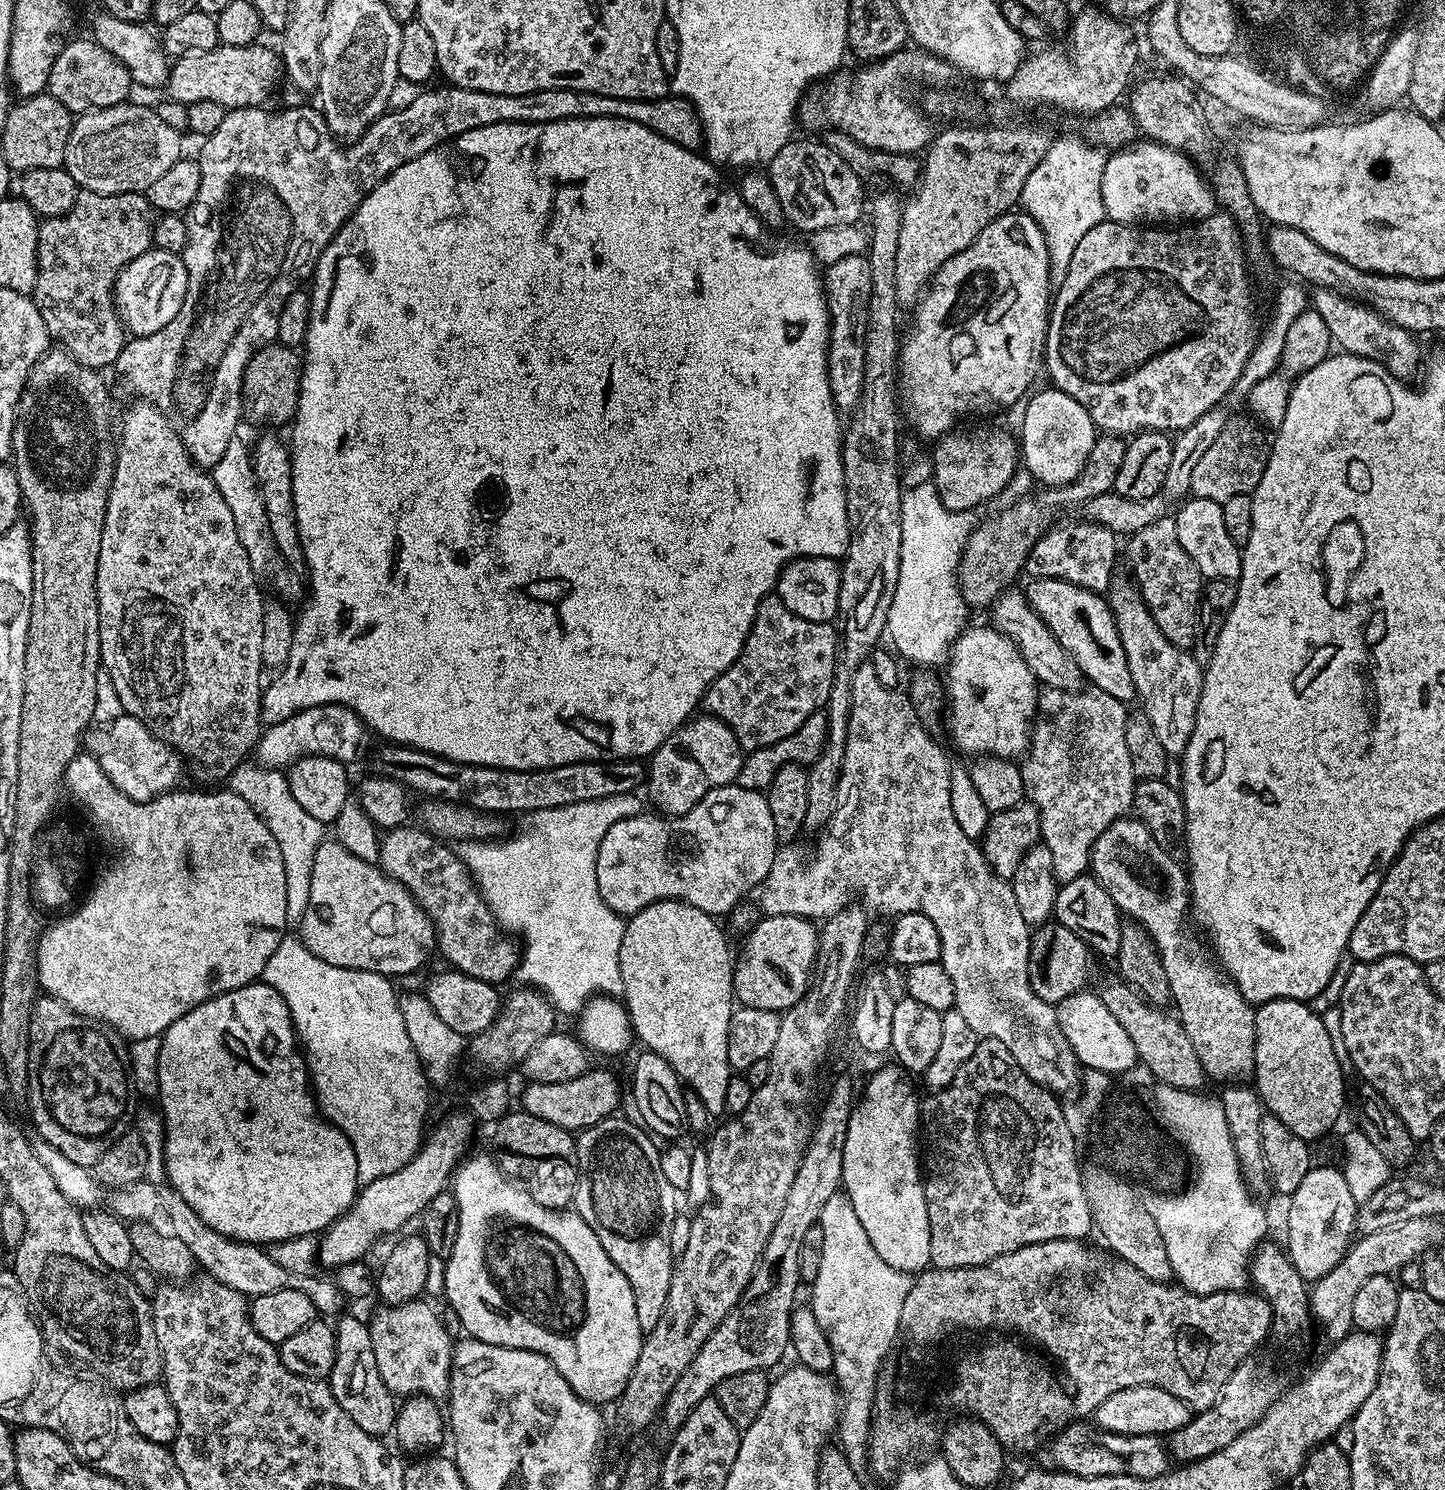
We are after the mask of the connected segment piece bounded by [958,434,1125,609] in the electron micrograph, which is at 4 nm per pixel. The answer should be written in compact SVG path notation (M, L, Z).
M1101 435L1097 439L1094 450L1090 450L1090 458L1086 462L1086 466L1082 466L1082 470L1078 474L1078 478L1074 478L1068 484L1057 484L1055 486L1040 486L1035 490L1029 491L1027 496L1021 496L1011 501L1009 508L1004 508L997 514L993 520L981 519L973 528L970 538L964 544L964 555L960 558L960 591L964 594L964 601L973 609L984 608L995 604L996 600L1009 587L1008 584L1015 578L1019 572L1025 571L1028 555L1030 550L1035 546L1037 540L1044 535L1050 520L1059 514L1060 508L1064 508L1067 504L1076 504L1083 506L1090 498L1098 498L1098 494L1106 494L1113 491L1116 487L1116 479L1118 478L1118 469L1122 466L1122 458L1124 457L1125 441L1118 436Z

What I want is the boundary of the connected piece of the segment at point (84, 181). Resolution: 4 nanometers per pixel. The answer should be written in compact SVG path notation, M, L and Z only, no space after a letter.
M132 103L98 108L73 119L62 166L74 178L77 189L98 194L144 194L150 182L182 159L181 133L166 126L151 107Z

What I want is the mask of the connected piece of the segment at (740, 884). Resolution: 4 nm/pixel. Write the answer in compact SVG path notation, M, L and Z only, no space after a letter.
M733 782L721 788L711 788L689 812L681 816L648 815L631 816L614 822L614 826L610 826L610 830L606 830L606 838L602 838L602 842L598 846L598 862L596 863L598 890L602 894L606 906L610 906L610 910L614 910L619 916L630 918L659 900L681 900L711 916L717 918L727 917L732 909L747 897L744 896L747 892L755 893L759 889L766 878L766 874L770 874L770 866L774 866L774 858L778 851L778 841L774 830L774 818L770 818L768 797L763 791L746 790Z

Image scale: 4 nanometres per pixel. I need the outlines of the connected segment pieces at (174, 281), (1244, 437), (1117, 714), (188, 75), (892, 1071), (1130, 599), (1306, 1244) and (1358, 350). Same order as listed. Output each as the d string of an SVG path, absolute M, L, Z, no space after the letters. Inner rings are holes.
M153 247L151 252L134 258L125 266L116 279L116 312L125 329L132 336L154 334L171 322L174 314L182 310L188 300L188 275L183 255L175 256L165 248Z
M1233 415L1225 422L1222 434L1218 434L1210 450L1198 458L1198 467L1192 479L1192 496L1224 504L1226 498L1234 498L1234 494L1251 494L1258 482L1262 482L1262 474L1266 474L1270 436L1255 419L1240 415Z
M1091 686L1079 692L1044 688L1037 695L1036 719L1032 721L1028 751L1019 767L1022 782L1025 783L1024 795L1040 811L1042 843L1054 857L1054 870L1060 884L1082 875L1089 867L1090 853L1096 839L1114 821L1125 819L1133 811L1138 779L1131 766L1125 739L1129 713L1125 701L1110 698L1110 694Z
M257 42L246 46L226 46L220 44L209 52L193 52L190 56L179 57L169 67L166 83L167 95L171 99L183 104L194 102L218 102L226 109L255 108L265 103L264 99L276 88L276 83L282 80L282 65L279 55L268 48L263 48L263 43Z
M883 1066L871 1073L867 1077L868 1085L859 1093L858 1099L855 1101L855 1107L849 1118L849 1129L846 1133L845 1157L842 1159L841 1185L845 1196L850 1198L850 1206L854 1206L854 1214L858 1214L858 1222L862 1222L862 1230L866 1230L866 1238L870 1238L870 1246L874 1246L874 1250L878 1250L878 1258L882 1258L882 1262L886 1262L886 1266L894 1266L894 1270L899 1272L907 1272L909 1274L919 1274L929 1267L932 1263L930 1258L930 1214L926 1210L926 1194L924 1193L924 1182L922 1179L922 1160L916 1156L916 1140L920 1123L920 1105L921 1101L916 1100L916 1092L912 1089L909 1073L905 1072L899 1066Z
M1117 577L1106 596L1111 612L1115 616L1119 637L1126 650L1127 665L1134 680L1137 697L1162 747L1170 756L1183 755L1194 730L1197 706L1204 685L1203 665L1194 661L1189 651L1174 646L1162 634L1161 628L1154 622L1149 608L1138 588Z
M1313 1166L1294 1190L1288 1204L1286 1253L1305 1282L1321 1280L1345 1254L1354 1240L1357 1202L1351 1196L1341 1169Z
M1317 287L1311 293L1310 304L1315 312L1326 322L1330 330L1335 347L1343 350L1350 356L1361 356L1367 360L1378 362L1390 374L1399 380L1412 382L1421 375L1422 356L1416 345L1417 337L1413 333L1388 321L1374 309L1361 303L1359 300L1344 296L1342 293L1332 292L1330 289Z

